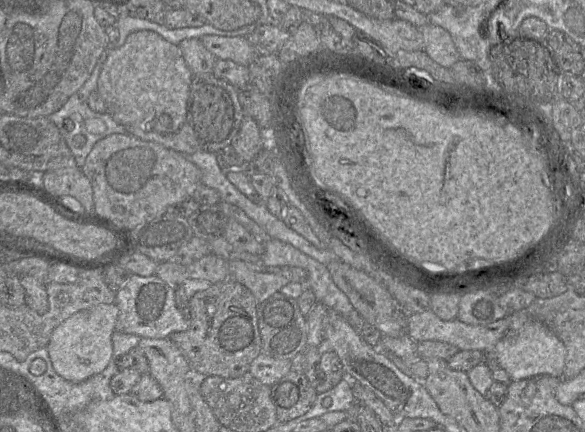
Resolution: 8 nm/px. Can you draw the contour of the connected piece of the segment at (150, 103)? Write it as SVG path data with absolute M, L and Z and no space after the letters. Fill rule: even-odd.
M138 30L130 33L126 38L125 43L122 46L120 46L119 48L111 49L109 51L107 59L103 64L102 70L98 78L97 91L106 104L106 112L108 112L118 124L121 124L124 127L138 127L148 131L156 131L159 133L170 133L170 132L177 132L179 128L187 120L187 103L188 103L192 78L193 78L193 73L191 72L190 68L185 62L179 44L173 44L167 41L161 35L159 35L154 31Z

